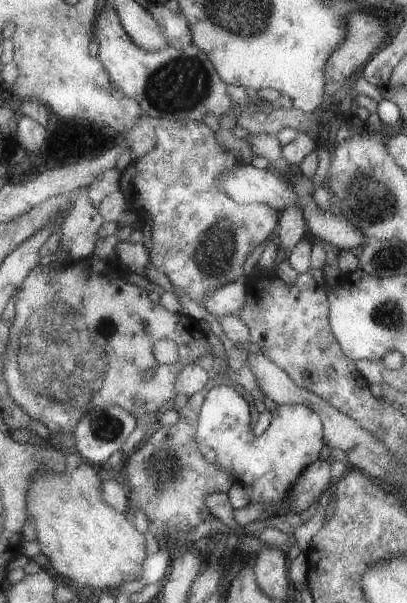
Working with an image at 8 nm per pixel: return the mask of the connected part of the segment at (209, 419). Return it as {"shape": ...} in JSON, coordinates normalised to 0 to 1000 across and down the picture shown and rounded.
{"shape":[[[550,637],[531,643],[514,643],[494,698],[489,700],[486,733],[494,751],[511,763],[538,769],[577,786],[580,799],[604,809],[604,819],[614,823],[617,834],[644,837],[683,837],[698,834],[710,816],[722,809],[737,784],[769,766],[781,763],[786,746],[796,740],[794,703],[789,693],[764,677],[735,670],[681,672],[666,682],[666,700],[644,721],[627,723],[614,710],[614,675],[607,663],[580,648],[568,637]]]}

